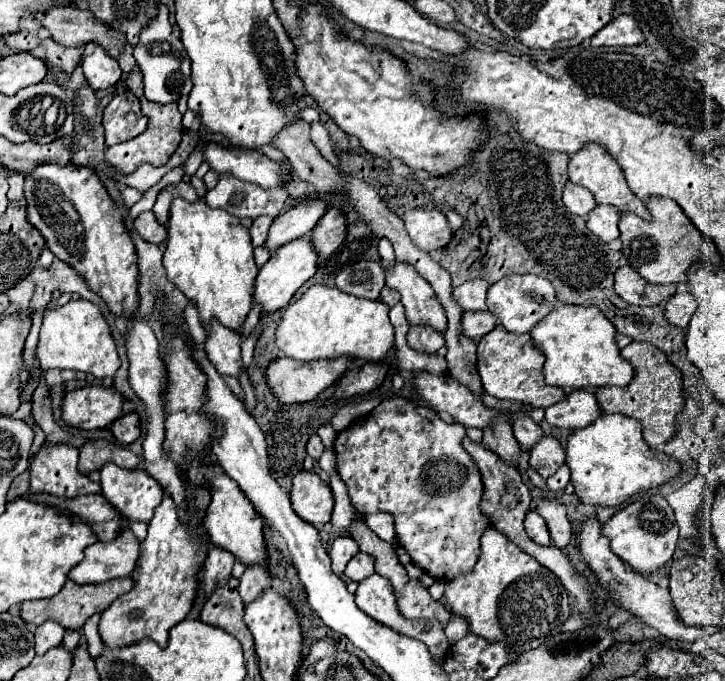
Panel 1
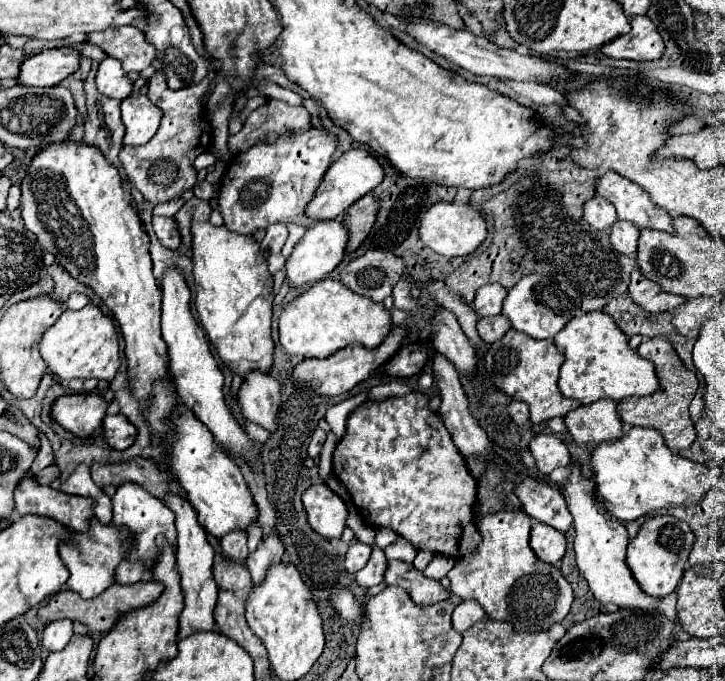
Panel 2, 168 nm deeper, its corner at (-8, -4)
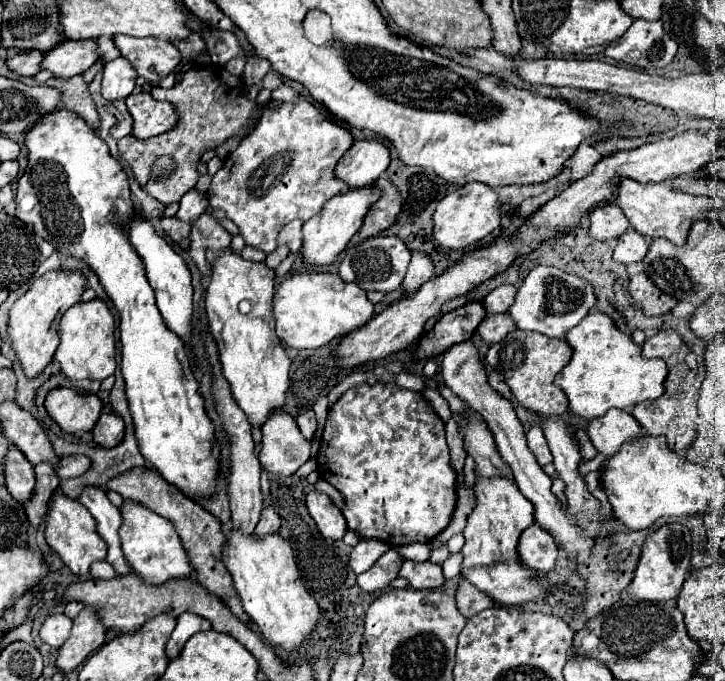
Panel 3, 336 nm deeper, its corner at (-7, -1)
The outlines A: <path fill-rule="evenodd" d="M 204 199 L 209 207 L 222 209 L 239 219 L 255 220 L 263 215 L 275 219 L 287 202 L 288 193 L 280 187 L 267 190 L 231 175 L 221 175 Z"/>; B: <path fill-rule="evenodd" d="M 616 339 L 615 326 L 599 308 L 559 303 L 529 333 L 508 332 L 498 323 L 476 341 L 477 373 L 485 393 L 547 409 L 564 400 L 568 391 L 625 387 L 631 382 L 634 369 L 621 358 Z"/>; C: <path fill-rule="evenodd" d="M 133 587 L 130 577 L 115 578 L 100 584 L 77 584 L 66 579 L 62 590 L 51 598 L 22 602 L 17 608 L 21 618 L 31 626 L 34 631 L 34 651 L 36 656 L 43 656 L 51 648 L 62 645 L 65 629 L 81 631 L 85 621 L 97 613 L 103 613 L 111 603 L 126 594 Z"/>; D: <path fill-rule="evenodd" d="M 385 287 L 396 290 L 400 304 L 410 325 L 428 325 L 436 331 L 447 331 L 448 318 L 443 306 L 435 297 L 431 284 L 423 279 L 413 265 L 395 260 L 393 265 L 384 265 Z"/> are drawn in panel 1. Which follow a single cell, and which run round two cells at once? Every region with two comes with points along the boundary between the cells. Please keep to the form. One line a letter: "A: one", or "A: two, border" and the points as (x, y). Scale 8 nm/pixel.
A: one
B: two, border (529, 333), (532, 343), (544, 357), (544, 381), (548, 385), (560, 386), (567, 391)
C: two, border (33, 628), (47, 620), (56, 621), (65, 628)
D: one

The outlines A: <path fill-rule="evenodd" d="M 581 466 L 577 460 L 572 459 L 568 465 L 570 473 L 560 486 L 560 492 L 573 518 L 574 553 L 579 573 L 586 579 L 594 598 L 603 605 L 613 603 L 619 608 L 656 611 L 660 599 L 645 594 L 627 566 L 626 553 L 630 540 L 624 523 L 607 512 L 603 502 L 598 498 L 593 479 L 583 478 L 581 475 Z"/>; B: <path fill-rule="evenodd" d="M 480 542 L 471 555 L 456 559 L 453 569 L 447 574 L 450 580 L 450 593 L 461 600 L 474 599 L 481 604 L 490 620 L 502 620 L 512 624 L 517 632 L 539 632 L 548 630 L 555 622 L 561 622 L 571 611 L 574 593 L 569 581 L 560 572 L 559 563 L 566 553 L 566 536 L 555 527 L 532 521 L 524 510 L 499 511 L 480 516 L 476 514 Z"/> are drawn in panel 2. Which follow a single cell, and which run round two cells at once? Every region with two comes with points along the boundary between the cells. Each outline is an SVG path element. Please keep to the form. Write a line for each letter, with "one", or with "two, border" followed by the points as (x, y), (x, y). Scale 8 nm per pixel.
A: one
B: two, border (532, 521), (528, 542), (530, 549), (543, 561), (558, 566)

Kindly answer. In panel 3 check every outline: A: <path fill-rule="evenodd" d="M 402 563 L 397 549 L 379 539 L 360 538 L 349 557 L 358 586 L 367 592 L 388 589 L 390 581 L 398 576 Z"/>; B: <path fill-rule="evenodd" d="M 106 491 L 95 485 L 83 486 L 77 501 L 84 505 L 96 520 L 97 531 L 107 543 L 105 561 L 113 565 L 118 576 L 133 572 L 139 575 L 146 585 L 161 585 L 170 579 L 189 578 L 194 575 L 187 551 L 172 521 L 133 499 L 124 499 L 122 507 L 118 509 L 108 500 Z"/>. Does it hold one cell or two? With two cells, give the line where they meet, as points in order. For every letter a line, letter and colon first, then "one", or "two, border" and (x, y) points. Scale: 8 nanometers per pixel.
A: two, border (391, 548), (388, 548), (366, 570), (357, 575)
B: two, border (119, 509), (118, 539), (122, 556), (132, 571)

